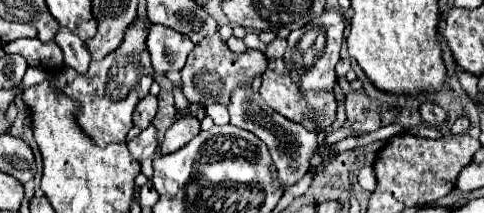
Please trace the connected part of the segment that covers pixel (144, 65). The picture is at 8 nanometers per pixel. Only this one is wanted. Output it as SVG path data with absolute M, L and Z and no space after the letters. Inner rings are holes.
M135 18L135 22L125 30L121 46L107 54L107 58L93 62L87 78L81 74L75 74L75 70L65 68L59 78L53 82L55 88L65 90L67 96L75 98L81 106L79 112L79 124L89 134L97 146L107 146L111 142L125 142L127 132L133 128L131 116L135 106L139 104L139 94L145 98L149 94L149 86L153 82L151 74L151 60L147 50L147 32L151 28L151 22L147 18Z

